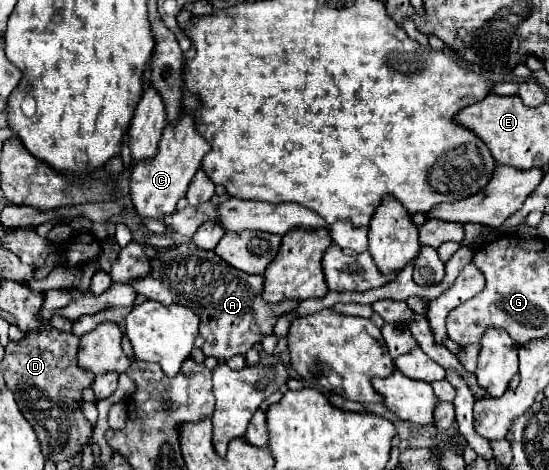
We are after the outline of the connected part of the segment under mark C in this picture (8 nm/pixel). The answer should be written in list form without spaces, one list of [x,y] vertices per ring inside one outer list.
[[[181,111],[173,125],[163,129],[159,149],[153,159],[143,159],[135,163],[131,175],[131,203],[141,217],[161,219],[165,213],[173,213],[177,201],[187,193],[187,187],[201,167],[201,159],[211,149],[209,141],[195,129],[195,119],[191,113]]]

